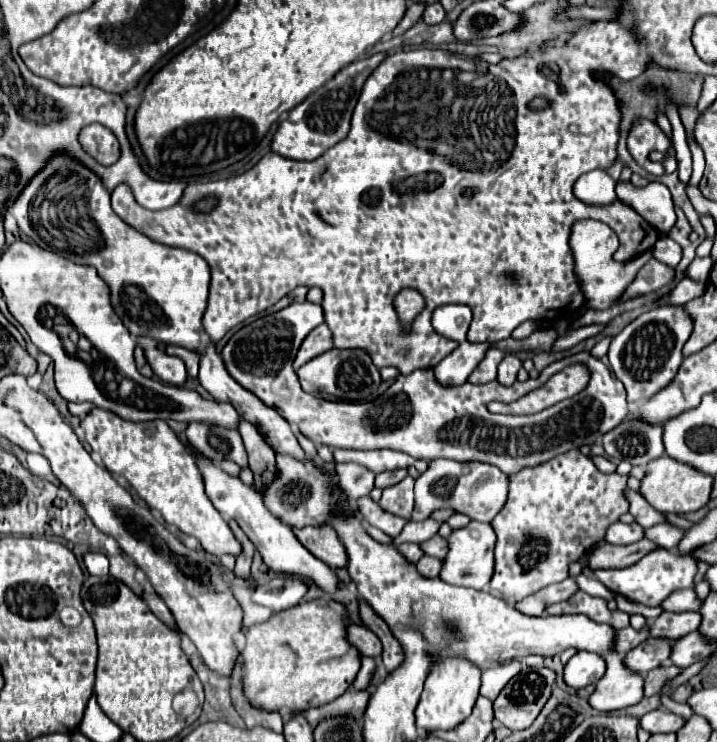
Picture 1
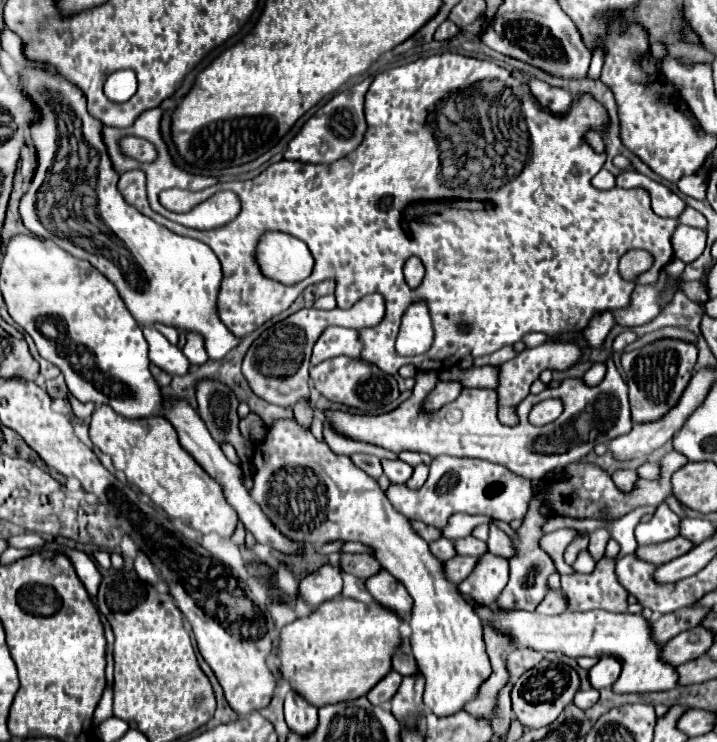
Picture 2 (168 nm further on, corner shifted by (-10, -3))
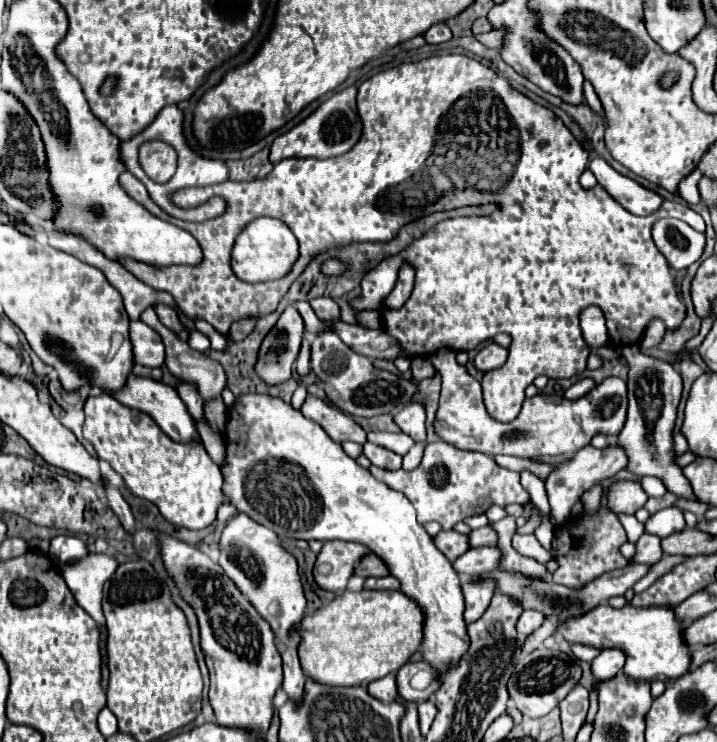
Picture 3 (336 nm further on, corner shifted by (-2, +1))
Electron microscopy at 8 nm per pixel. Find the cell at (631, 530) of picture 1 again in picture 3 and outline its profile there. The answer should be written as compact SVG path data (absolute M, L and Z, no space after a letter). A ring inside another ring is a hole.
M664 508L664 510L658 510L656 514L652 514L644 522L644 532L666 538L666 536L670 536L674 532L684 530L684 526L686 526L686 522L682 518L680 508Z

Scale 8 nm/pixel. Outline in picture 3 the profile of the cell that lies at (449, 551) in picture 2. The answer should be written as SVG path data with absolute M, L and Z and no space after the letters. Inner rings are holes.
M442 530L436 538L434 538L436 548L452 562L456 560L464 550L468 550L468 538L466 534L460 534L456 530Z

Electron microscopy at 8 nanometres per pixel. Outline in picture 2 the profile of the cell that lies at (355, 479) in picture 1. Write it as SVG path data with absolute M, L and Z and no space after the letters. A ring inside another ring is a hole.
M356 454L356 456L350 456L350 458L352 458L352 462L354 462L360 470L364 470L368 476L372 476L372 478L380 478L380 476L382 476L382 464L380 464L380 460L378 460L376 456Z

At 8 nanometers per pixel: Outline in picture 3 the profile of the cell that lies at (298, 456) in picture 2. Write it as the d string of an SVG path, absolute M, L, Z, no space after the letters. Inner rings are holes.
M240 396L230 408L226 428L226 468L222 468L222 492L232 500L232 504L276 534L288 534L300 540L344 540L364 544L370 552L384 560L388 572L400 580L400 590L424 612L420 644L424 662L430 664L438 676L456 668L470 648L460 578L446 556L442 556L434 546L426 530L418 524L416 512L406 496L400 496L400 492L380 484L366 468L344 454L340 444L328 440L326 432L318 424L312 424L312 420L304 418L284 400L276 400L272 396Z

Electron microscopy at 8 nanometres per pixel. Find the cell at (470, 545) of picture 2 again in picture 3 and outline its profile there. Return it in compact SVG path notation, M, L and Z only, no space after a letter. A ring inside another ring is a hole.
M488 526L484 528L478 528L478 530L472 530L468 534L468 544L470 548L478 548L478 546L494 546L496 544L496 532Z

